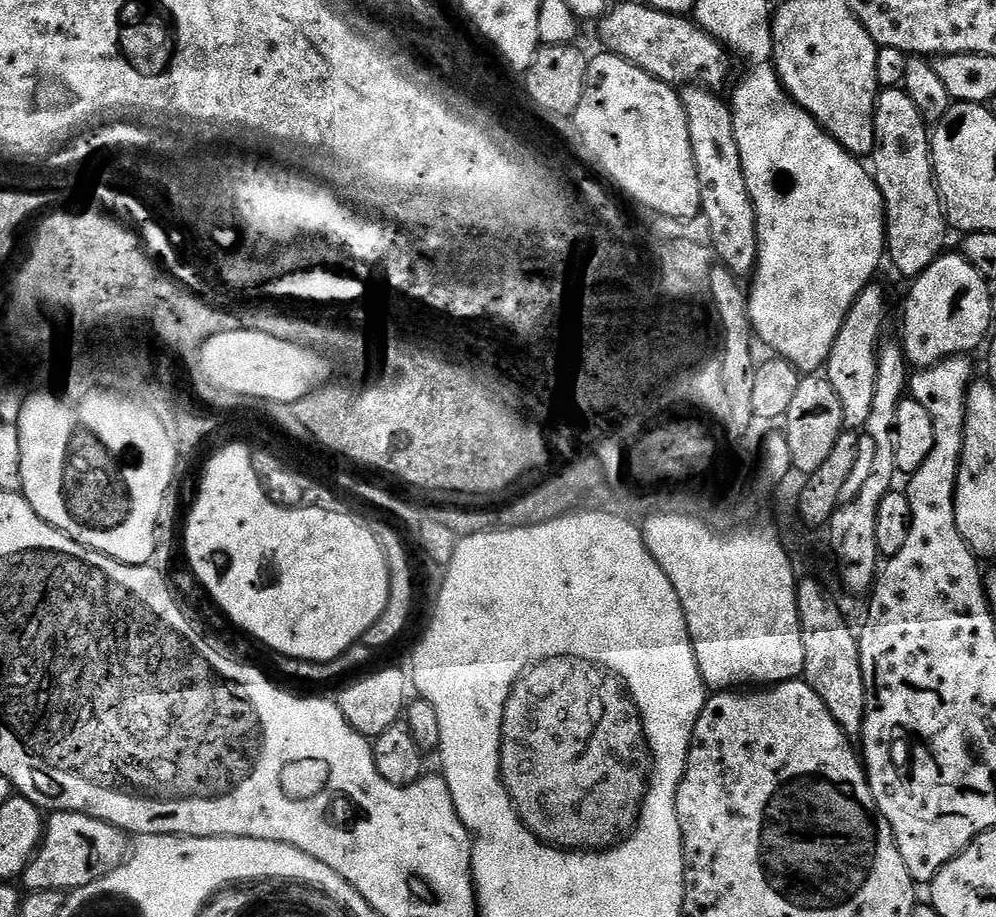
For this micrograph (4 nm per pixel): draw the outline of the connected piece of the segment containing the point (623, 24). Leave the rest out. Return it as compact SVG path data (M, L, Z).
M636 2L636 4L613 3L600 18L598 27L600 27L600 40L607 51L622 57L628 64L638 66L638 70L646 70L646 74L658 78L663 84L720 90L720 87L728 80L730 56L724 45L719 44L709 32L704 31L696 23L695 19L689 18L687 15L675 16L669 12L659 12L642 2Z

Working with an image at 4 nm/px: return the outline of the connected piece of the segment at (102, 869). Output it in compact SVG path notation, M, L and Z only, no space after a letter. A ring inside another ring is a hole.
M54 812L47 817L44 839L28 862L22 883L28 892L54 890L68 894L108 876L119 864L124 863L129 851L130 840L124 829L115 828L113 824L90 818L86 814Z

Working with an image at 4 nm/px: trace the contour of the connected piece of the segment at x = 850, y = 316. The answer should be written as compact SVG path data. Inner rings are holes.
M873 282L864 289L864 293L854 302L854 306L850 306L842 322L842 330L838 330L838 338L834 338L834 346L828 355L826 375L830 386L834 386L838 399L842 401L845 429L863 429L870 418L878 378L876 353L880 351L882 337L885 335L884 323L887 320L888 292L879 282Z

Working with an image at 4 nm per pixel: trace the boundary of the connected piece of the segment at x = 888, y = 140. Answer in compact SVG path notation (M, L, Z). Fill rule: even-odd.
M903 87L885 88L876 97L874 114L876 131L876 151L874 161L874 179L884 199L884 223L886 225L886 256L892 264L907 278L923 274L928 267L945 251L950 225L944 217L944 205L940 203L940 192L936 189L936 177L932 175L932 145L930 128L923 114L914 106Z

